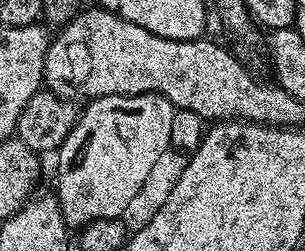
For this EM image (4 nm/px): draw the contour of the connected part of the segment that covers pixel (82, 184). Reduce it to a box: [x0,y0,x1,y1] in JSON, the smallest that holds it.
[57,95,175,228]

